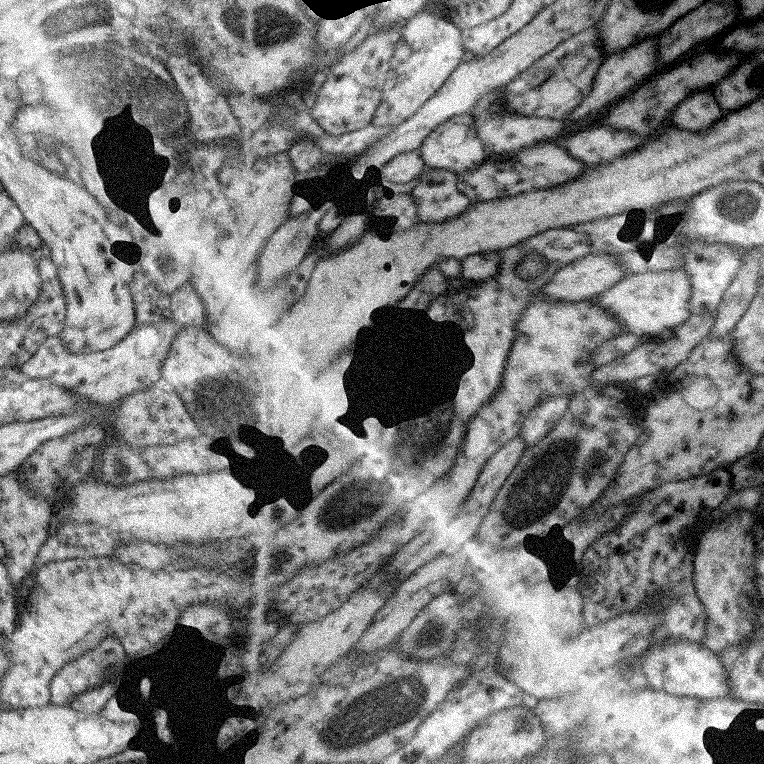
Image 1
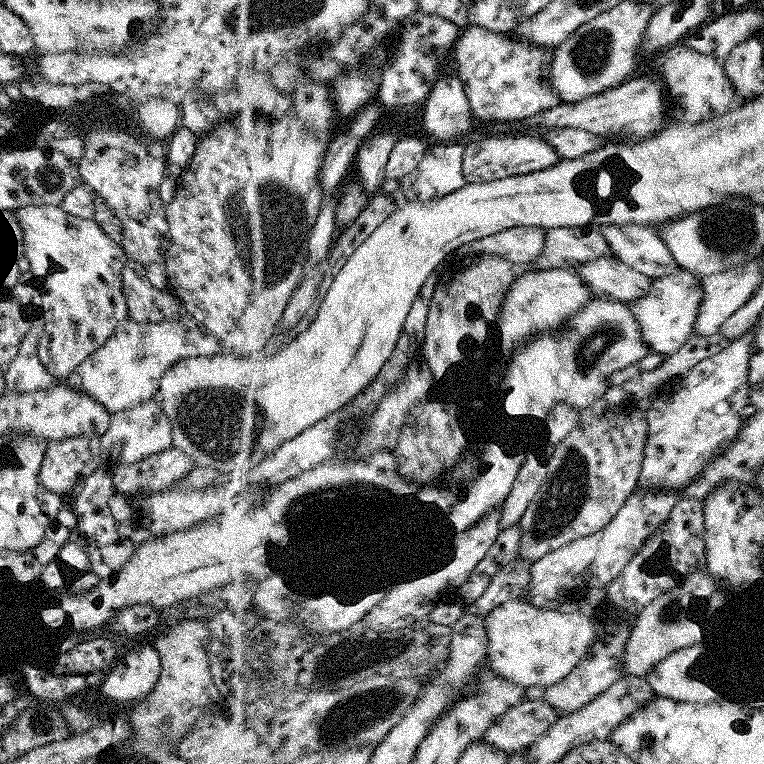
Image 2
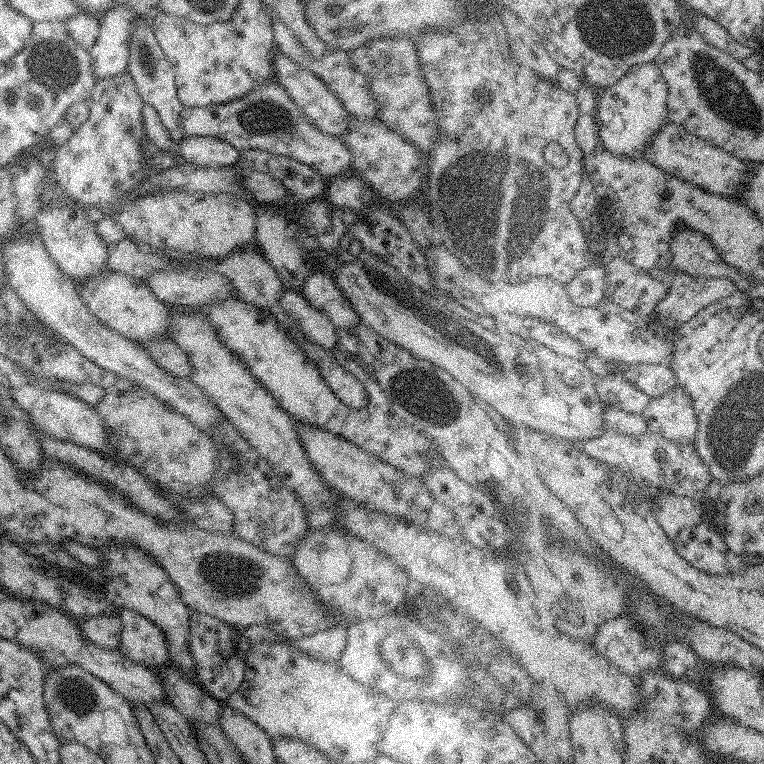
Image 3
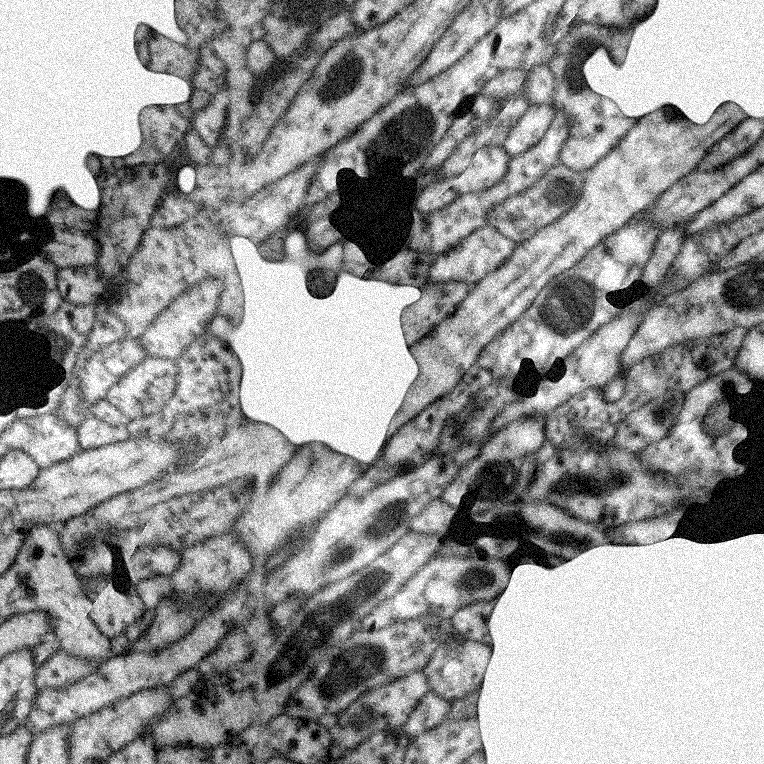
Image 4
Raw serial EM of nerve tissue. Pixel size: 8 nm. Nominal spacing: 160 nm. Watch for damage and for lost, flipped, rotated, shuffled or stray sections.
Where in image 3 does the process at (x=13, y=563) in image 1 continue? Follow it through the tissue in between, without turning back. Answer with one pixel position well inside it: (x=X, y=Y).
(x=741, y=410)

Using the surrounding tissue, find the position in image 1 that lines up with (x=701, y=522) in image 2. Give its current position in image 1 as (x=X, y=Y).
(x=705, y=504)

